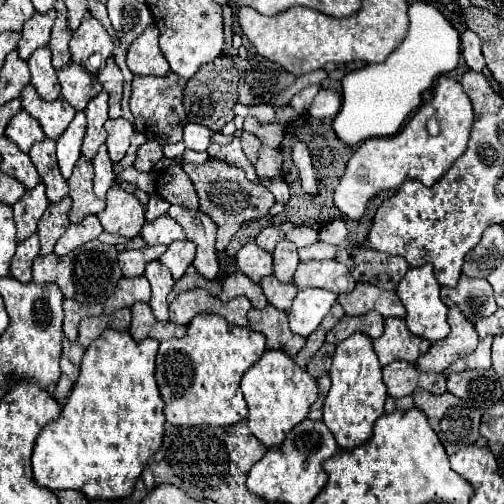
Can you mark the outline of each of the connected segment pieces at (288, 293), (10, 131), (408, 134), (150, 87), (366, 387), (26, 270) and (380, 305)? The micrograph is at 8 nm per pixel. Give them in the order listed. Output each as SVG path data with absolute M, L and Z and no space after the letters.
M268 275L260 281L260 287L264 289L264 295L268 297L268 301L280 309L280 311L288 311L292 305L294 295L298 293L294 283L280 283L274 275Z
M20 111L18 115L14 115L10 119L10 123L6 127L6 137L12 139L22 151L28 153L32 143L44 139L46 135L44 135L40 123L32 115L28 115L26 111Z
M442 75L432 89L432 97L420 105L420 109L406 121L406 125L396 135L370 139L370 143L364 143L362 149L354 151L348 161L346 173L334 191L336 207L348 219L360 219L364 215L366 203L376 193L386 189L398 189L406 179L418 179L424 185L434 185L448 171L448 167L466 151L472 121L472 103L464 93L462 85Z
M168 71L164 77L134 77L132 83L132 97L130 97L130 111L134 115L134 125L146 139L158 141L160 145L178 143L182 141L182 129L188 123L186 111L182 107L182 91L186 87L186 79Z
M354 333L336 345L332 367L332 387L324 399L324 423L334 433L342 449L352 449L372 437L376 419L384 413L386 387L382 383L382 367L372 349L372 339L364 333Z
M34 233L28 239L24 239L22 243L18 243L18 249L10 263L10 275L22 283L32 281L30 267L32 267L32 261L36 255L40 255L40 243L38 243L38 235Z
M358 283L352 293L338 295L340 305L346 315L364 315L368 311L378 311L382 317L404 317L404 305L396 291L378 289L372 283Z

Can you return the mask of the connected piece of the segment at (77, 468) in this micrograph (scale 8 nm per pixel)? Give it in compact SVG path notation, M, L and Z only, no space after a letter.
M106 329L84 351L78 381L58 419L48 423L34 445L34 481L52 491L76 489L88 499L122 499L134 489L146 461L164 435L164 401L154 379L156 339L136 343L128 331Z

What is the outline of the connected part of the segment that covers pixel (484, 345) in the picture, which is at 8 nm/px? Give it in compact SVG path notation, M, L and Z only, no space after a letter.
M492 335L484 337L484 339L478 343L478 347L476 347L470 355L458 359L458 361L456 361L454 365L450 365L444 373L448 375L448 373L464 371L464 369L488 369L488 367L492 365L492 359L490 359L490 345L492 345Z

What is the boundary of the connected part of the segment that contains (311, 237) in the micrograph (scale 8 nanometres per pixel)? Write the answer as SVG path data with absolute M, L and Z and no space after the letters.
M298 227L298 229L290 231L290 233L286 233L286 237L292 243L296 243L296 247L308 247L308 245L314 245L314 243L320 241L318 239L318 231L310 229L310 227Z

